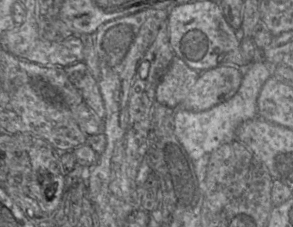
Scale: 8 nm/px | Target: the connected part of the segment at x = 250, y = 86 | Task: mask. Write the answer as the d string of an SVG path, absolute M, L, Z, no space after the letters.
M258 59L258 60L255 60L253 61L251 64L248 65L247 68L244 69L244 75L243 75L243 79L242 79L242 82L241 82L241 85L239 87L239 90L237 91L237 93L232 97L230 98L229 100L221 103L221 104L218 104L208 110L205 110L205 111L199 111L199 112L195 112L195 111L189 111L189 110L186 110L182 107L177 107L175 109L175 112L174 112L174 119L173 119L173 128L174 128L174 133L177 137L177 139L180 141L180 143L183 145L183 147L185 148L186 152L188 153L192 163L193 163L193 166L195 168L195 172L196 172L196 176L197 176L197 179L198 179L198 184L199 184L199 198L198 198L198 202L200 200L200 195L202 196L205 196L206 194L206 172L207 172L207 166L208 166L208 162L209 162L209 159L210 159L210 156L211 154L213 153L213 151L215 151L217 148L219 148L220 146L222 146L223 144L225 143L229 143L231 141L233 141L235 138L236 138L236 130L237 128L245 121L248 121L248 120L251 120L251 119L254 119L257 117L258 115L258 107L257 107L257 100L258 100L258 96L260 94L260 91L264 85L264 83L268 80L268 78L270 76L273 75L273 67L271 65L269 65L266 61L262 60L262 59Z

